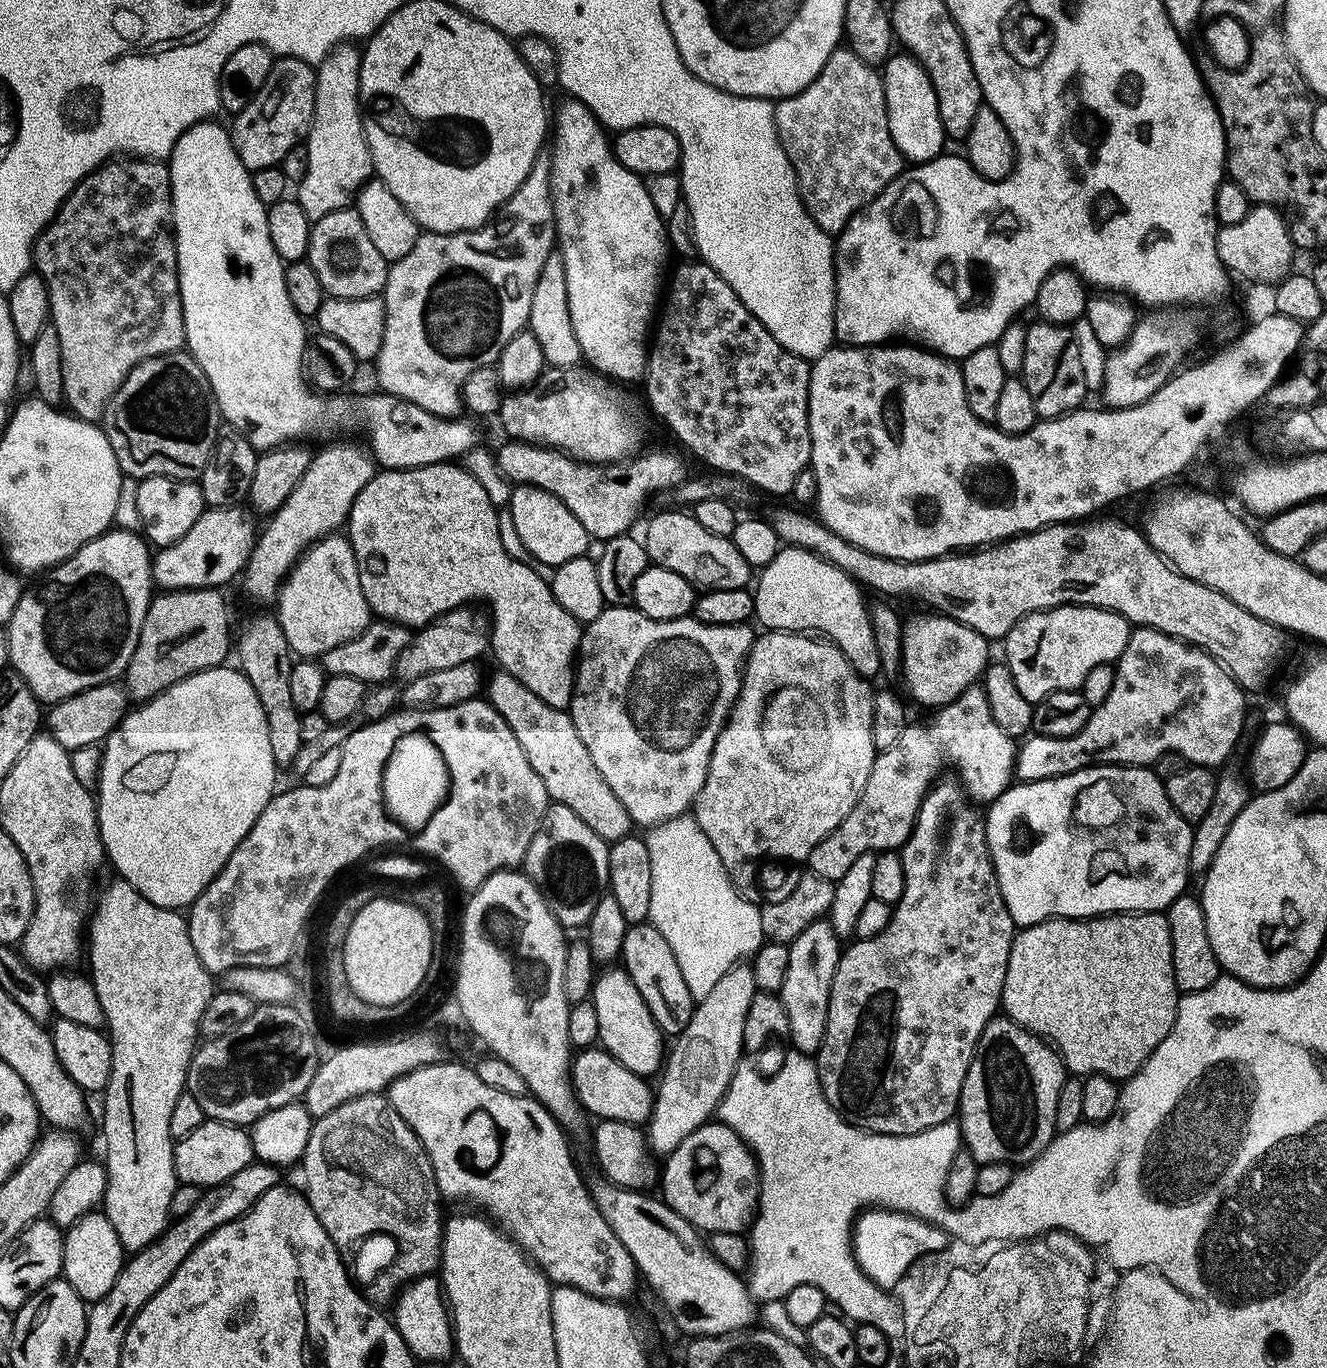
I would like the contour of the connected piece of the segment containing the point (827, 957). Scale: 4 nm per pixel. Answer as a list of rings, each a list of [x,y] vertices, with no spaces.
[[[801,939],[788,945],[790,966],[786,970],[786,982],[782,982],[778,993],[788,1019],[787,1039],[800,1052],[815,1054],[822,1046],[826,1034],[826,1018],[830,1006],[830,990],[834,982],[834,970],[838,970],[842,944],[839,939]]]

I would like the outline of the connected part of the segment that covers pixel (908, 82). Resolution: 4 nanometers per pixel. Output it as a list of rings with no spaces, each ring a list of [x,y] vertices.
[[[893,54],[882,66],[890,138],[894,138],[894,146],[898,146],[905,161],[913,165],[927,164],[945,151],[946,126],[940,117],[938,98],[932,79],[928,77],[927,67],[915,55],[908,55]]]

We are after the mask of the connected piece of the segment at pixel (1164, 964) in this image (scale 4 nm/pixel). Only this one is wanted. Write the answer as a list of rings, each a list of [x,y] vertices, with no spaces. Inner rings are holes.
[[[1114,912],[1107,916],[1093,916],[1083,920],[1057,918],[1038,922],[1029,928],[1022,928],[1012,938],[1010,958],[1006,966],[1006,982],[1000,995],[1003,1015],[1029,1032],[1049,1041],[1064,1059],[1064,1067],[1073,1077],[1105,1076],[1108,1080],[1123,1082],[1129,1080],[1150,1058],[1152,1051],[1160,1045],[1162,1038],[1170,1034],[1176,1021],[1176,1011],[1181,993],[1174,982],[1174,958],[1170,942],[1170,922],[1164,912]]]

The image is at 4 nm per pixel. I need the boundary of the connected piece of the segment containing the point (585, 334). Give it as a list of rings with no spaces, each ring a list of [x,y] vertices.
[[[568,98],[565,101],[554,112],[556,141],[552,148],[550,144],[552,219],[556,221],[558,251],[565,260],[566,294],[574,338],[578,338],[581,357],[601,376],[607,376],[616,382],[640,382],[648,367],[650,348],[646,341],[650,336],[650,325],[662,292],[660,275],[664,272],[664,255],[670,252],[666,220],[651,201],[642,176],[631,172],[618,160],[613,152],[609,133],[594,113],[580,100]]]

